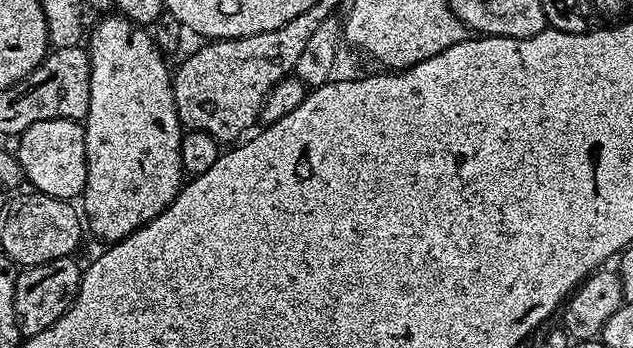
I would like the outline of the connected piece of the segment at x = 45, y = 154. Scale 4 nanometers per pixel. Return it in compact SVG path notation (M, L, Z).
M73 119L37 121L18 136L17 158L23 179L31 182L36 192L58 199L75 201L82 196L87 180L84 124Z

